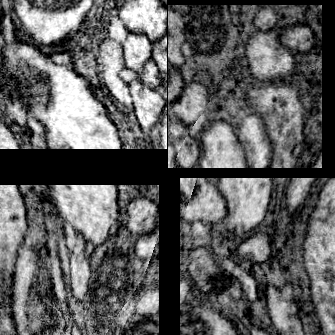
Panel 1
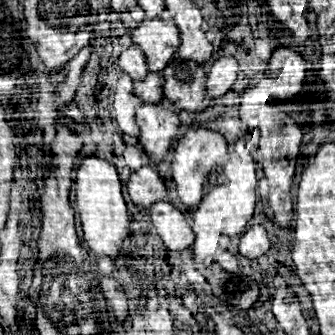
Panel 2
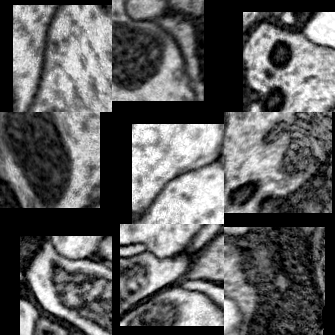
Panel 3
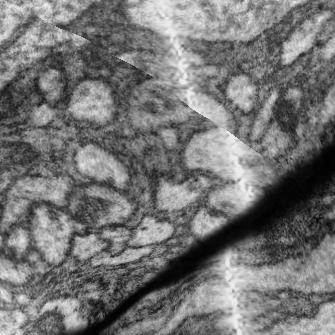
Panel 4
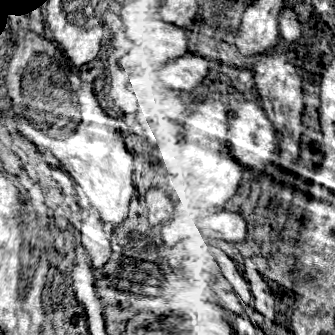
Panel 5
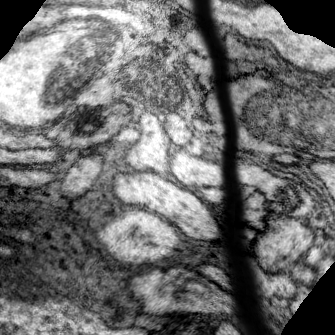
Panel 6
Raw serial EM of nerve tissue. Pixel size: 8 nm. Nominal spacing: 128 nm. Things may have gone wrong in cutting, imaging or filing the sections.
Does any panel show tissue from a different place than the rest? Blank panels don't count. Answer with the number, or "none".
3

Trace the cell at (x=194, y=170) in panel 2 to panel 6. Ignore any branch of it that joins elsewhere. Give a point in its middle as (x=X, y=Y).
(x=186, y=169)

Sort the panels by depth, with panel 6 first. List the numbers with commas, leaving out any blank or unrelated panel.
6, 5, 1, 4, 2

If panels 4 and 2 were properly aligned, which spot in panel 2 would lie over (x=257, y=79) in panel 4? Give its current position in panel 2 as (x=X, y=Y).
(x=258, y=258)

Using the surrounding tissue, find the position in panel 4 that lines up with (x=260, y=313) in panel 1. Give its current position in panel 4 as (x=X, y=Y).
(x=300, y=70)

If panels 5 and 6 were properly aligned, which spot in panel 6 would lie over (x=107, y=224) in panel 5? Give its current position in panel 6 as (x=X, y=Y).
(x=197, y=80)

